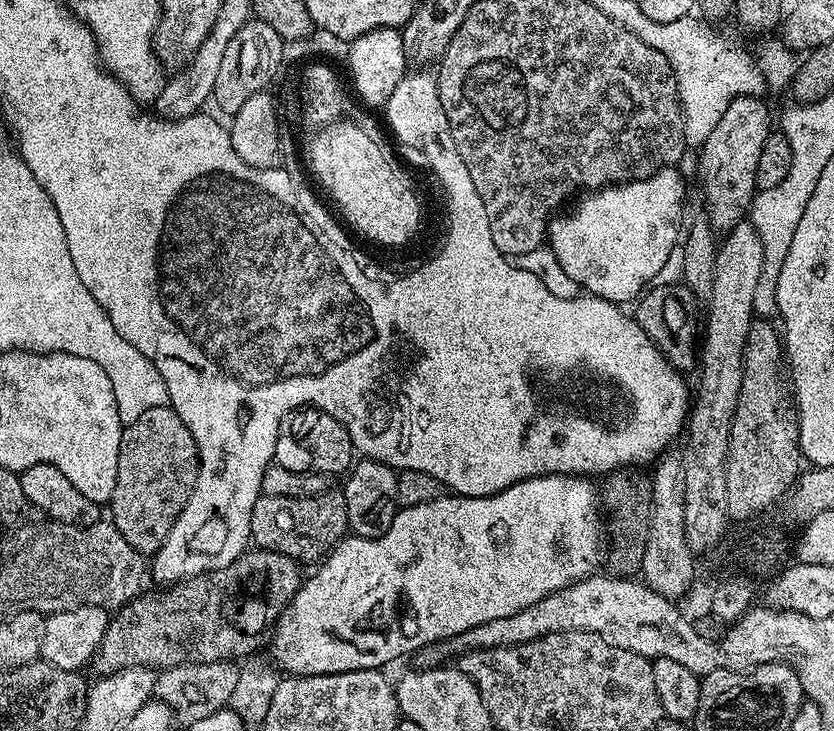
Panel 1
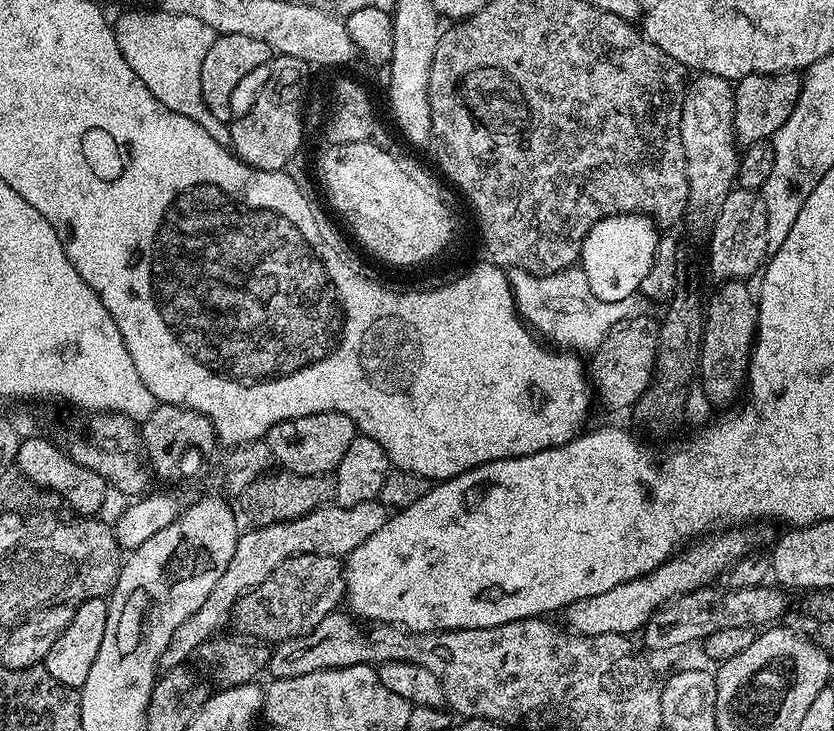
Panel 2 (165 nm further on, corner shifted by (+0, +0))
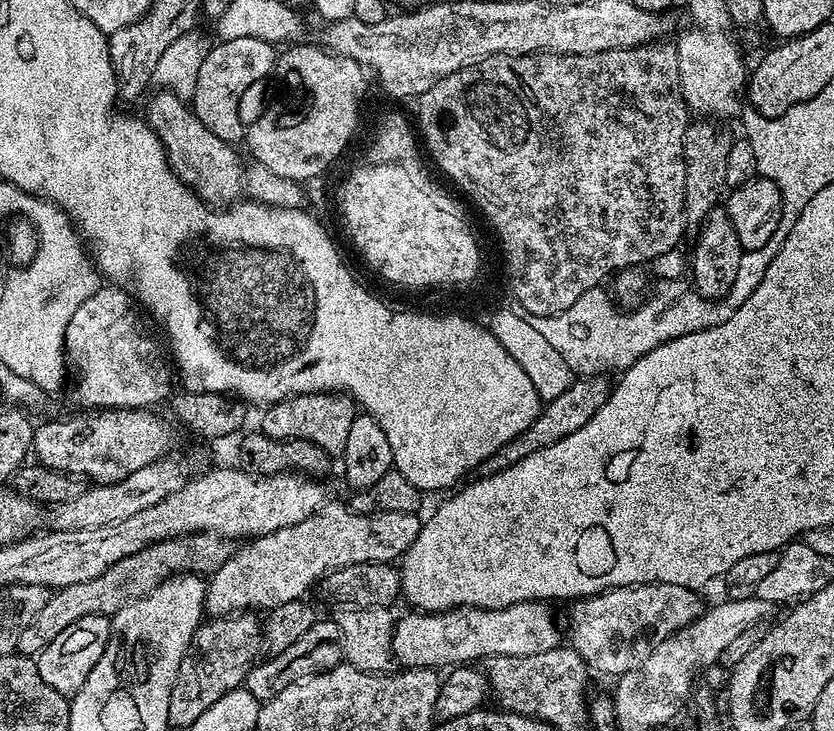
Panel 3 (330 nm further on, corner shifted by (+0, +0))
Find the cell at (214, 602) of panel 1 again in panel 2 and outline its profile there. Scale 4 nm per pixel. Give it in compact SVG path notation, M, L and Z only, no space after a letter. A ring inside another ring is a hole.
M298 554L294 558L282 562L282 566L278 566L272 571L270 578L266 578L266 582L262 582L238 601L232 611L230 624L231 627L234 626L240 631L237 633L241 637L267 642L269 645L275 646L284 640L314 630L314 626L318 626L318 622L322 622L322 618L337 611L345 600L344 566L341 557L326 554Z

